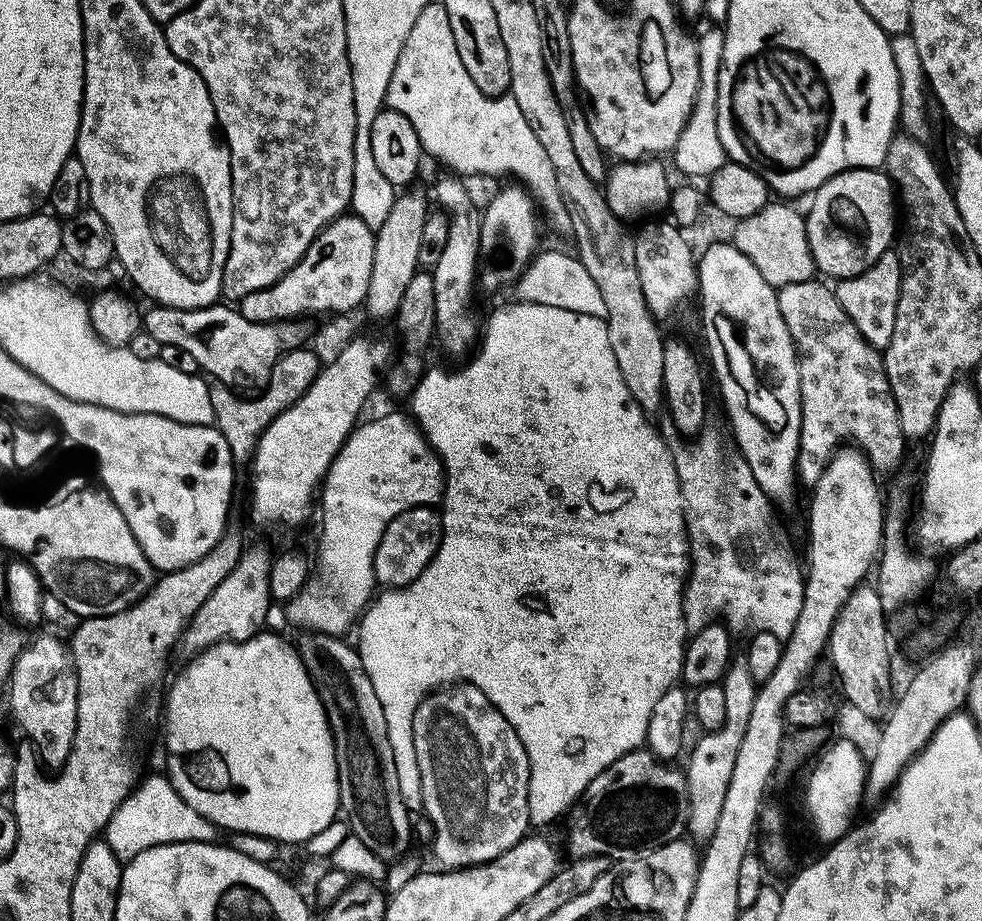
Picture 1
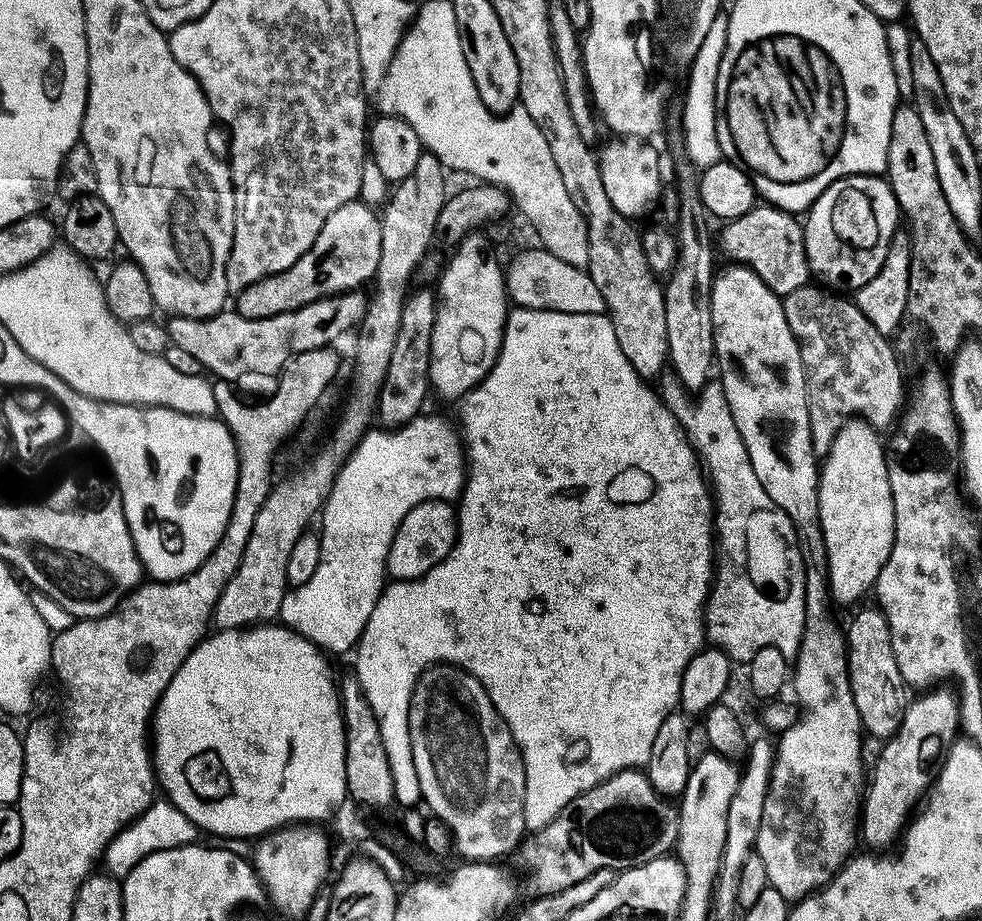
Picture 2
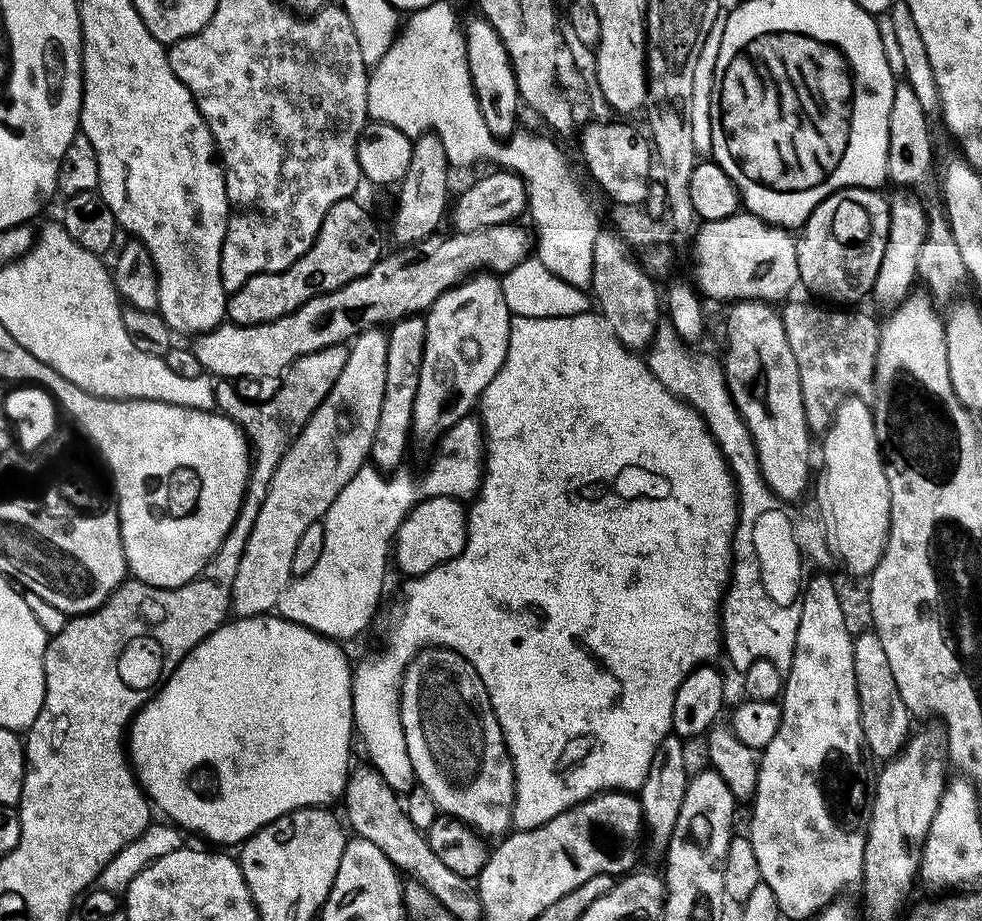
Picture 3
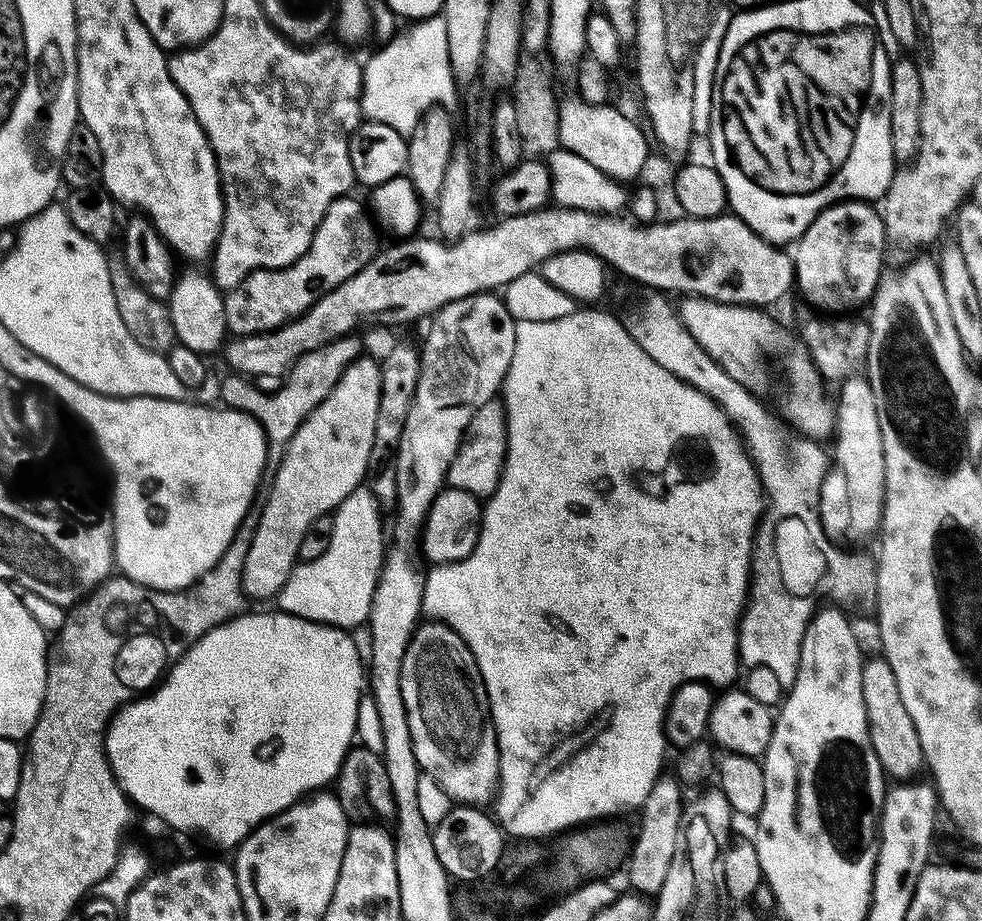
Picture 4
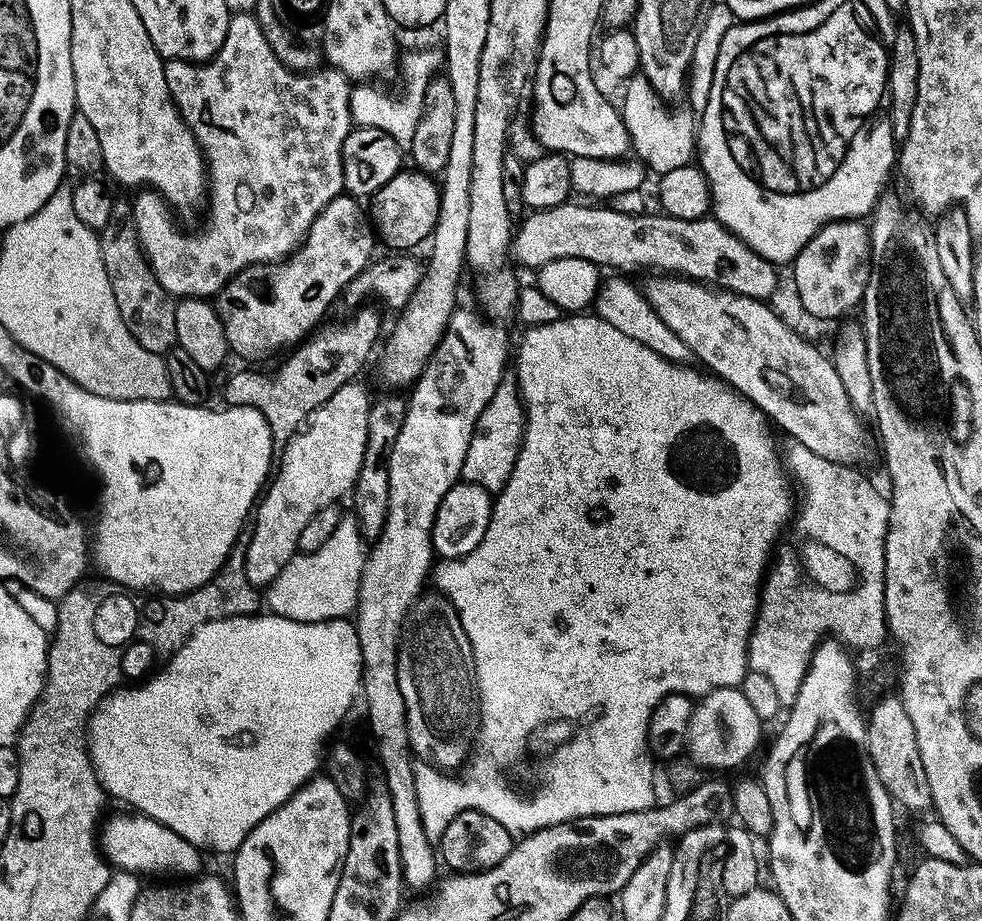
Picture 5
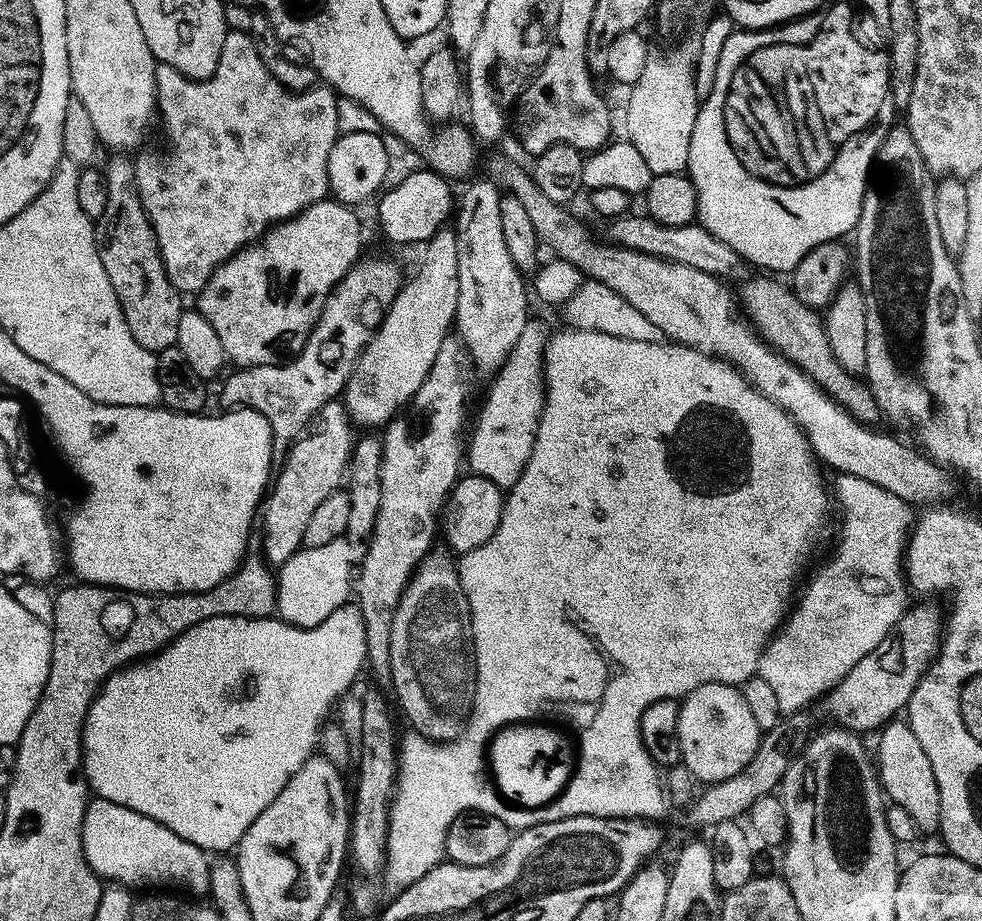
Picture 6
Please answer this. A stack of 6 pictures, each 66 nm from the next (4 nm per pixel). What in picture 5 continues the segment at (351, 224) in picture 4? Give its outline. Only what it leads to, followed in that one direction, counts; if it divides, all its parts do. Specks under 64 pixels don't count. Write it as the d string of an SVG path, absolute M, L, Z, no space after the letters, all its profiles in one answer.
M335 196L314 218L304 243L291 256L274 264L243 268L215 297L216 313L235 355L237 352L248 360L260 360L279 348L299 345L321 323L324 311L338 300L348 283L373 263L372 251L378 247L378 240L369 213L360 204L354 196Z

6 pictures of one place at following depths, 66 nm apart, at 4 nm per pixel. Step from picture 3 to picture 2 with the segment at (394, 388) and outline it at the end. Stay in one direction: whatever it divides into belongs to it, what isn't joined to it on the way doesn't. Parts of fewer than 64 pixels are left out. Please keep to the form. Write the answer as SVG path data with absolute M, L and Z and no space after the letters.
M420 288L411 293L404 302L402 318L398 322L398 339L390 354L390 366L386 370L384 387L378 397L378 420L385 429L391 430L408 424L415 416L421 415L424 399L430 396L428 375L430 374L430 346L434 338L437 293Z

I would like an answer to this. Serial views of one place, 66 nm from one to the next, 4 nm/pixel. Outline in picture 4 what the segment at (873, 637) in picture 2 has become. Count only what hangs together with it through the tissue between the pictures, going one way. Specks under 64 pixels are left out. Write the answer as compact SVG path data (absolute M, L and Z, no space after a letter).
M865 659L862 670L862 698L866 702L870 742L874 746L874 754L878 754L878 762L893 781L911 781L915 777L912 775L919 768L925 767L924 755L918 742L918 730L914 730L914 722L910 722L906 706L902 706L902 694L898 694L898 678L894 678L894 670L890 670L888 660Z

